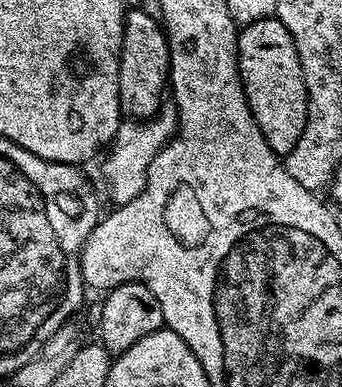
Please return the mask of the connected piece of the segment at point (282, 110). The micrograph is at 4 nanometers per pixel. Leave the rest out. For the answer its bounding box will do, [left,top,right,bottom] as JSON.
[239,16,307,154]

